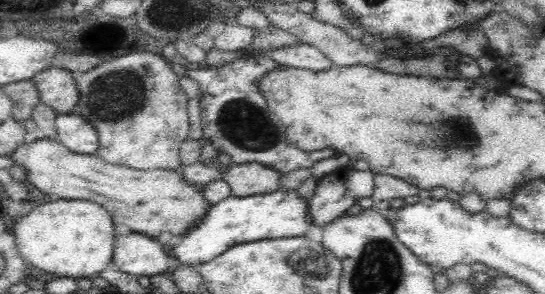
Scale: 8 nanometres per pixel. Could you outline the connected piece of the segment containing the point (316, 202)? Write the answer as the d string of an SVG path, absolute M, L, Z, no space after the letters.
M349 165L328 173L319 180L318 186L308 200L308 214L317 228L330 225L359 198L371 197L374 190L370 170L354 170Z

